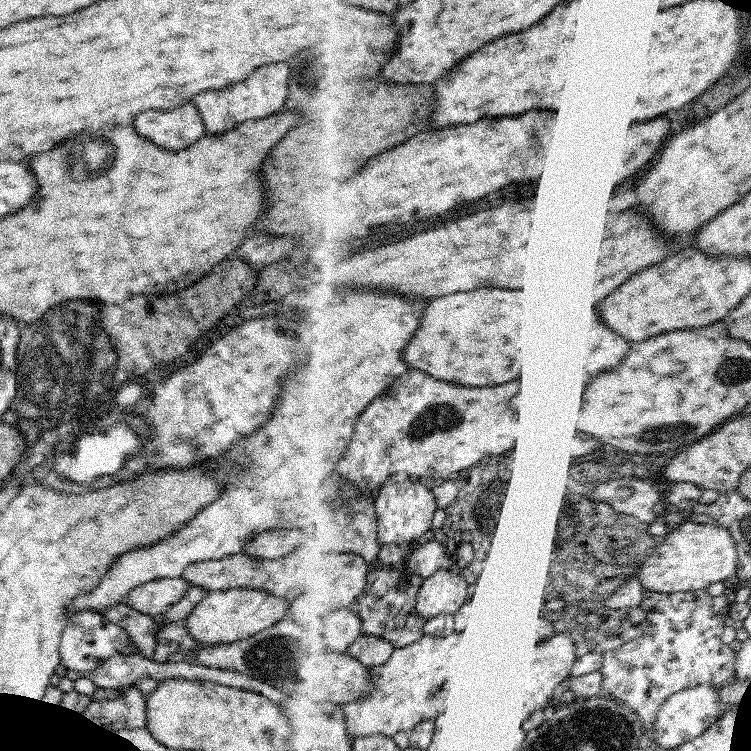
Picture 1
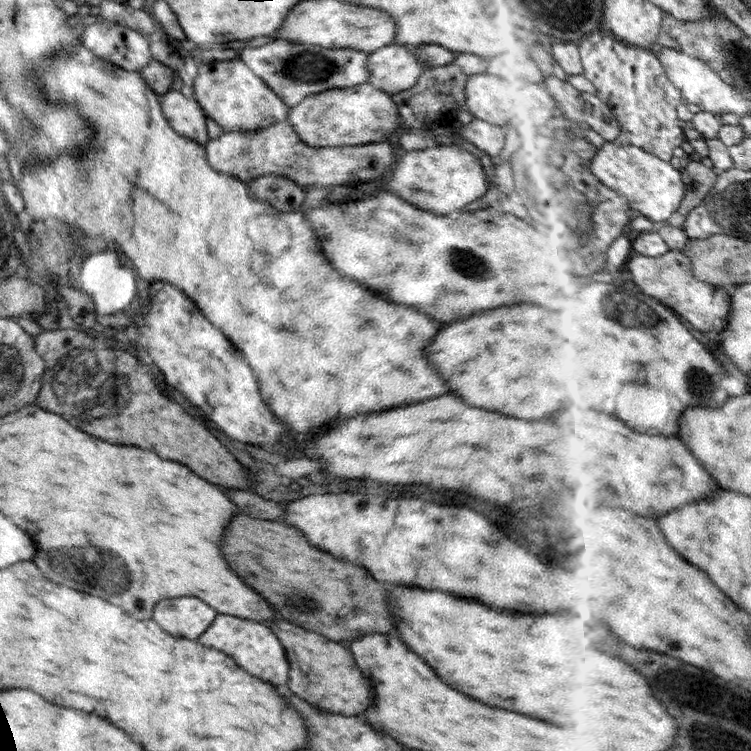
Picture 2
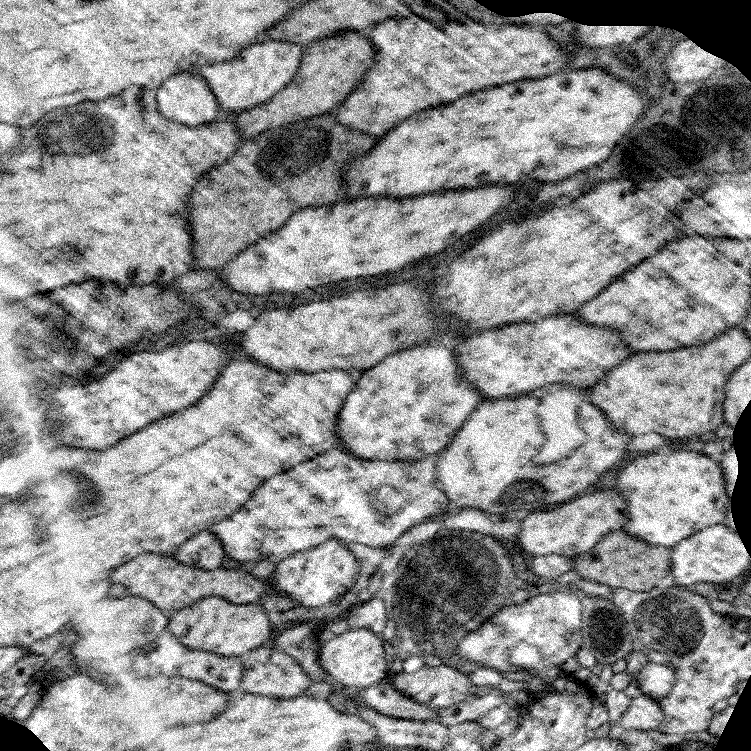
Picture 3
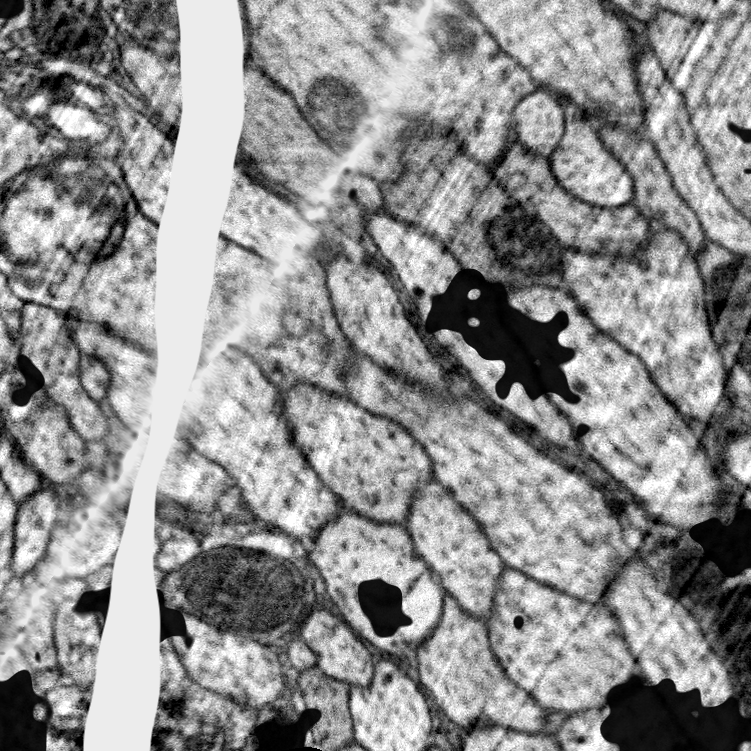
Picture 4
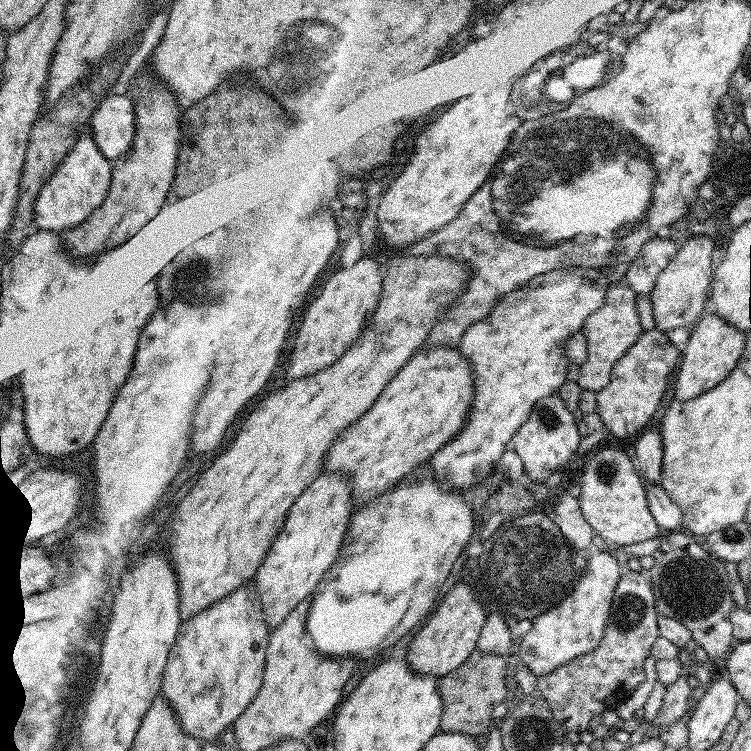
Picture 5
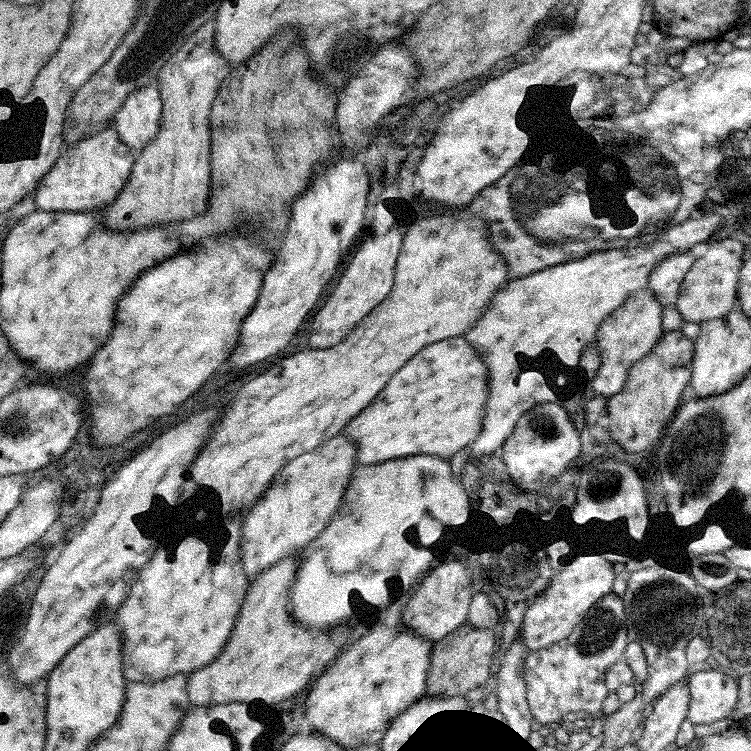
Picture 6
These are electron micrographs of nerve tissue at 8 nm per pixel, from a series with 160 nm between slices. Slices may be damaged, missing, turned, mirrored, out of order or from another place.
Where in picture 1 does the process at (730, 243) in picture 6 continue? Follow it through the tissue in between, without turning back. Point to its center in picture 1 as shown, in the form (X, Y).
(226, 616)

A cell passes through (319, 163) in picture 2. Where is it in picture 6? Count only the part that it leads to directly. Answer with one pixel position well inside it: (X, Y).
(630, 332)

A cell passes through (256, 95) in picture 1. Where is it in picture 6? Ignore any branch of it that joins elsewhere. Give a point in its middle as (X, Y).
(95, 170)

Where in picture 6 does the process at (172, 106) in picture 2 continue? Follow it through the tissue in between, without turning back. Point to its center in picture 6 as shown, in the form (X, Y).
(666, 276)

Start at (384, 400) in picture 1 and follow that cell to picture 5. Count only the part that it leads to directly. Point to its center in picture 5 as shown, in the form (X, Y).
(517, 356)

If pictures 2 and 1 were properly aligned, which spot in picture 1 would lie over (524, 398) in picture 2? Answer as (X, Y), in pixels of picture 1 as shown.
(472, 308)

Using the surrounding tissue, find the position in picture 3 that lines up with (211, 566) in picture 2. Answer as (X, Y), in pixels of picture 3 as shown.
(205, 179)

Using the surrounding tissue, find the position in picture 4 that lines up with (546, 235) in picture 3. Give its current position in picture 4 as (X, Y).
(585, 529)

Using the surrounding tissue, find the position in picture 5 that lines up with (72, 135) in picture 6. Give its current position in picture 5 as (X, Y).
(40, 153)

